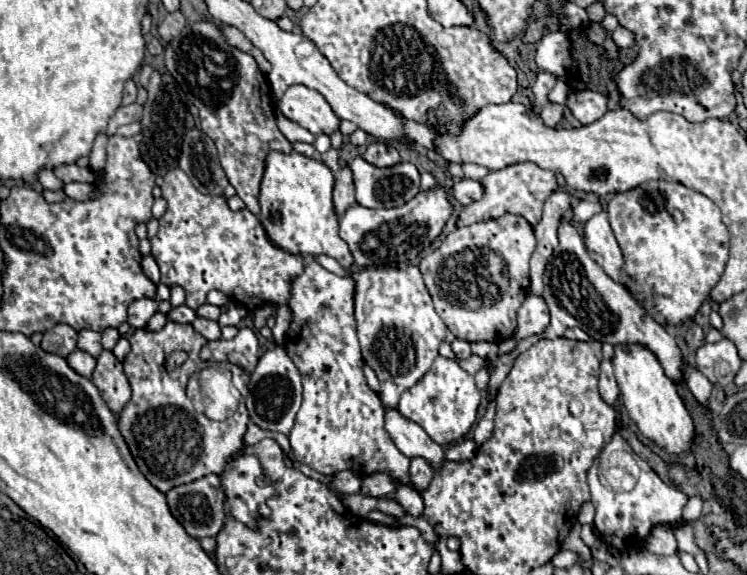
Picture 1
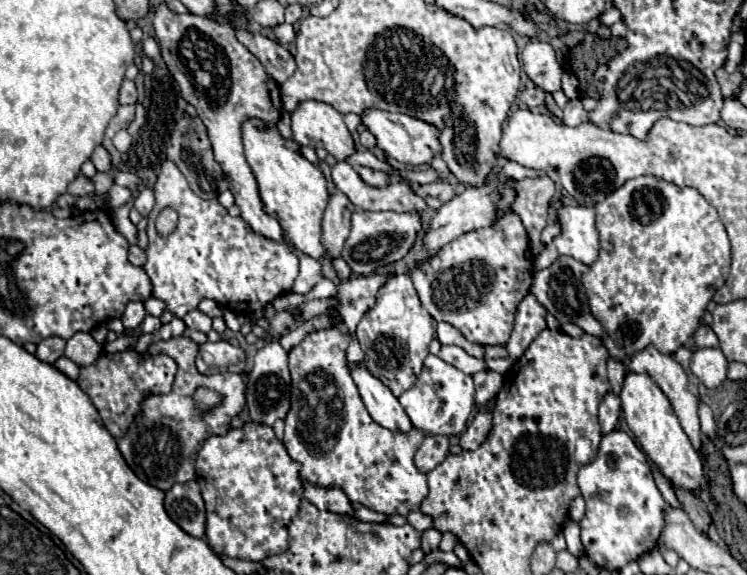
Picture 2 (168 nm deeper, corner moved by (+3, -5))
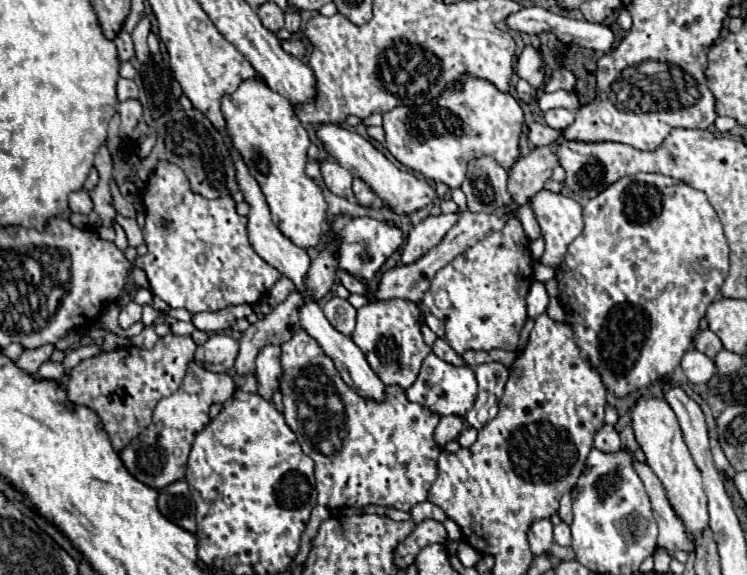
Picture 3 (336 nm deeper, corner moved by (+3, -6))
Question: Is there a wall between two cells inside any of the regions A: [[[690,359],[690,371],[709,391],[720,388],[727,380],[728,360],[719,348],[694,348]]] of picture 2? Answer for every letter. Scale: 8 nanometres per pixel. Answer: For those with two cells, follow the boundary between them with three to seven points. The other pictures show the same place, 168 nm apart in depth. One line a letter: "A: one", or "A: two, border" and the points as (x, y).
A: one

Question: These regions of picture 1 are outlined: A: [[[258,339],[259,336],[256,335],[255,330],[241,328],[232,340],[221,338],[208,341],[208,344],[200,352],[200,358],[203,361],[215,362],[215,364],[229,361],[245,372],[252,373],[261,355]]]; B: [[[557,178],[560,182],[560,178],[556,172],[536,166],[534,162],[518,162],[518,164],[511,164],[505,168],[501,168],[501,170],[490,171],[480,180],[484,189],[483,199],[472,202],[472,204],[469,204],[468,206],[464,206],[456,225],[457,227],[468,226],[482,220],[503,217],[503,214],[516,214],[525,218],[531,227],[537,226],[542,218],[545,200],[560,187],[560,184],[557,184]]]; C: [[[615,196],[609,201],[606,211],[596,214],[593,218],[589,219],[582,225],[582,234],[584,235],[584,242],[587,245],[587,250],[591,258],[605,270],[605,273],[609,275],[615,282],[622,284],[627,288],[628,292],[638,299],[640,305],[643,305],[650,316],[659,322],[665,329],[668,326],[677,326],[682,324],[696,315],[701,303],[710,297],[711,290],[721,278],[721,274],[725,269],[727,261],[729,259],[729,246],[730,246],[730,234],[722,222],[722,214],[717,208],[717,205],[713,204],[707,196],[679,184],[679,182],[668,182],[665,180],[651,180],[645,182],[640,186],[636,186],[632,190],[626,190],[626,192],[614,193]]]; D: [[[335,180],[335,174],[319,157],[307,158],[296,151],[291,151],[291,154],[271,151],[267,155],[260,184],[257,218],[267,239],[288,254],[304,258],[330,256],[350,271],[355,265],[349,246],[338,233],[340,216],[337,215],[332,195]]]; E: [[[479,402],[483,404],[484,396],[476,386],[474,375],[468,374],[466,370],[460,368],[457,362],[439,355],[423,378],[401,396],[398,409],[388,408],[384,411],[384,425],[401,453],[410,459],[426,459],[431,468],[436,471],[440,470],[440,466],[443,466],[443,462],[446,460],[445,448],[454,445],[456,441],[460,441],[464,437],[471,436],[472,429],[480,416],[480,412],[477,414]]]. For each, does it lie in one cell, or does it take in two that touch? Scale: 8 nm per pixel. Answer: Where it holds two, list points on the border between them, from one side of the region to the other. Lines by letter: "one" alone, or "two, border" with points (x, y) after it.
A: one
B: one
C: two, border (606, 210), (607, 221), (622, 253), (623, 270), (634, 281), (635, 296)
D: one
E: two, border (398, 409), (404, 417), (414, 421), (444, 448)

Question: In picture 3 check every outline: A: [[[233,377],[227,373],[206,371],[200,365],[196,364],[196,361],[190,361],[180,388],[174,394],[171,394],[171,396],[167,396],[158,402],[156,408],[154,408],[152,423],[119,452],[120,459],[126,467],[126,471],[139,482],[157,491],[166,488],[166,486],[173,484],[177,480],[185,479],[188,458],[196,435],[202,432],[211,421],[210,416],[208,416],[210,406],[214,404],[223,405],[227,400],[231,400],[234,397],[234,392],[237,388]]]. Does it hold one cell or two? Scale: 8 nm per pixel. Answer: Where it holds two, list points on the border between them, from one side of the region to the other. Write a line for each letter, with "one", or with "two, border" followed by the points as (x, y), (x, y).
A: one

